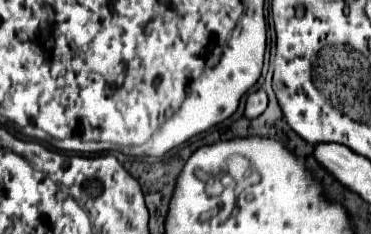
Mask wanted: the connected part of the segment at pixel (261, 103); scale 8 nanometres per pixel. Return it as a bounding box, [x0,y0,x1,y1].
[245,89,267,119]

